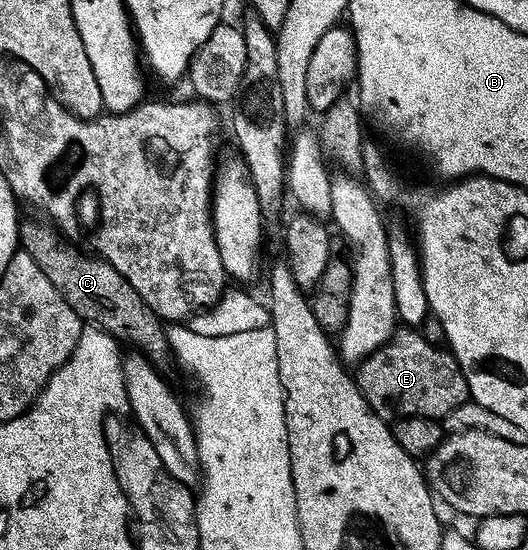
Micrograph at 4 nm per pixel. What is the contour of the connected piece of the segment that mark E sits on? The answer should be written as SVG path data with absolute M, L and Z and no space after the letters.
M397 329L377 351L358 364L354 378L365 401L379 419L424 418L443 421L458 405L469 402L466 377L451 351L435 347L416 329Z

